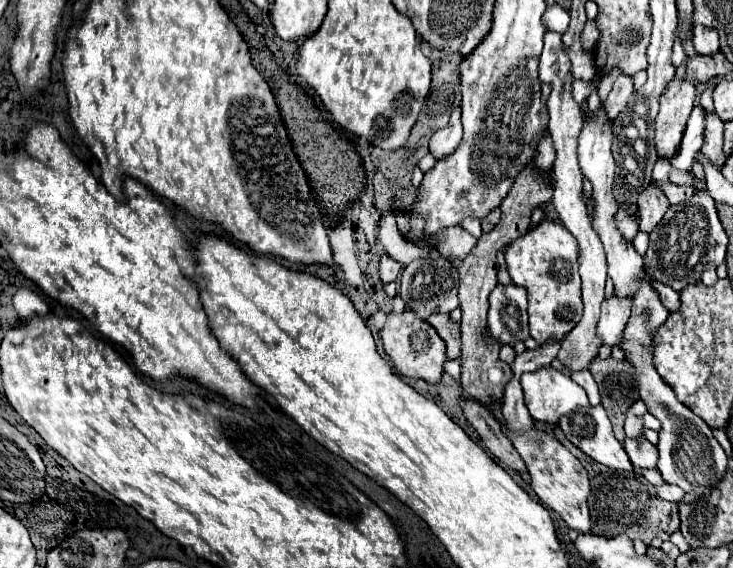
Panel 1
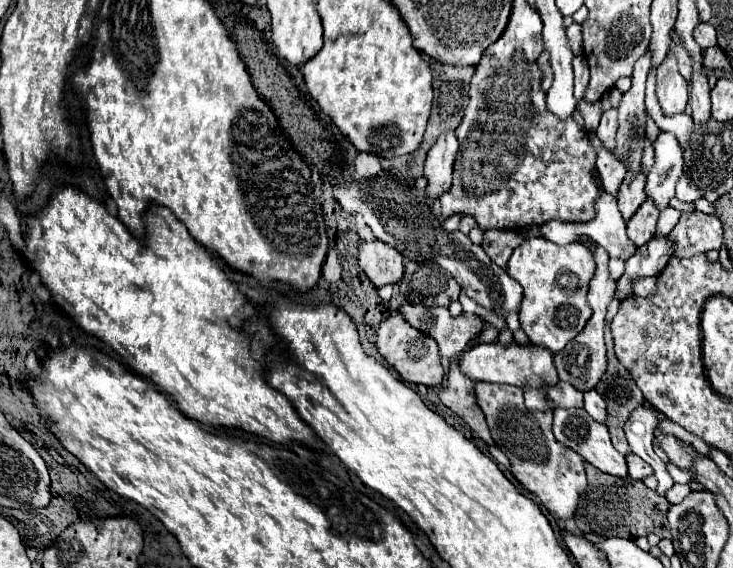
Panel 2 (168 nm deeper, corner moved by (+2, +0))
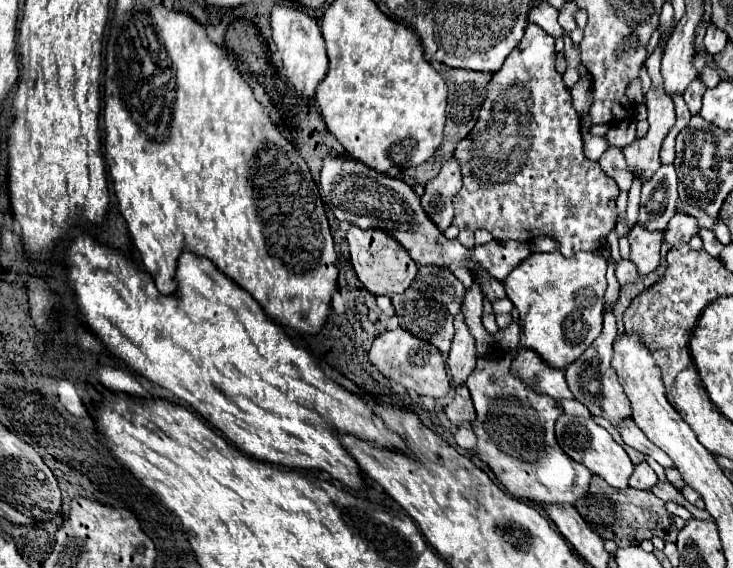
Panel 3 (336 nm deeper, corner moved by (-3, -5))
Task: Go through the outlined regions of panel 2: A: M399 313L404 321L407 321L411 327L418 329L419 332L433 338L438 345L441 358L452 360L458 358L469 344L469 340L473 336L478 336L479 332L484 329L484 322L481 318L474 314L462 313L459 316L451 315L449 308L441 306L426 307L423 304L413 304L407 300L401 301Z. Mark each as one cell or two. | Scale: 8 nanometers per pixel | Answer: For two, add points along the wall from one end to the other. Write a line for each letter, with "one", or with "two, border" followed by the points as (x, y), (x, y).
A: one

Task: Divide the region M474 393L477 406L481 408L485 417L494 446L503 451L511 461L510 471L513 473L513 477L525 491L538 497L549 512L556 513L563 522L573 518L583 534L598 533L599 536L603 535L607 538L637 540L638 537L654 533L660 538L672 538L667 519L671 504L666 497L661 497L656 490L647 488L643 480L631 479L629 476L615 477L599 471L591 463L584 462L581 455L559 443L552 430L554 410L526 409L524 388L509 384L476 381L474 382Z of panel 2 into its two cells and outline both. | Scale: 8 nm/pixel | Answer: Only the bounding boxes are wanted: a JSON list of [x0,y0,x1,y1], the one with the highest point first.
[[474,381,588,522],[573,462,672,540]]

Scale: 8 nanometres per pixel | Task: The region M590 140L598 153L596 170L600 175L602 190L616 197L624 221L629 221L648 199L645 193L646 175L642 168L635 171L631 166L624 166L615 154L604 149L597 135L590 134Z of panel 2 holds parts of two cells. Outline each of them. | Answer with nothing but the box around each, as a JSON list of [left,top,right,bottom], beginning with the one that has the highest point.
[[590,134,626,198],[616,166,648,222]]

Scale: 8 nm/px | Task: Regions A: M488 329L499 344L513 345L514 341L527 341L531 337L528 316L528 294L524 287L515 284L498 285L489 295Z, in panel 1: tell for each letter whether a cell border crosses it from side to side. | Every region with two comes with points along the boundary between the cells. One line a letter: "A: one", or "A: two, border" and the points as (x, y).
A: one

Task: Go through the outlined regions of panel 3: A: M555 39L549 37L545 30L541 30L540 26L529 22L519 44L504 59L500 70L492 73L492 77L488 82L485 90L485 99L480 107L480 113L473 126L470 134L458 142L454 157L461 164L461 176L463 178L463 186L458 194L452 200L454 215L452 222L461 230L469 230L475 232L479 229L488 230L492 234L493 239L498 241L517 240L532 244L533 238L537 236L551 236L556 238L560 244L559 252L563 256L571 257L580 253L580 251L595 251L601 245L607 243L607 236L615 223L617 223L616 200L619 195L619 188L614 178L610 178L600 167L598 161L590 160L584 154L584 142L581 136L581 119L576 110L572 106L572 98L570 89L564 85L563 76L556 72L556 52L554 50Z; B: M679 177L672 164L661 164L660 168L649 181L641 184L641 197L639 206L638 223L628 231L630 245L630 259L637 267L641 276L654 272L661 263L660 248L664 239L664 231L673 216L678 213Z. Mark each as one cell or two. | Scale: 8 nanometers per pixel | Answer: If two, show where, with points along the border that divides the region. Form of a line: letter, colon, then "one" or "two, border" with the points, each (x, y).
A: one
B: two, border (637, 224), (645, 225), (649, 229), (661, 229), (663, 231)

